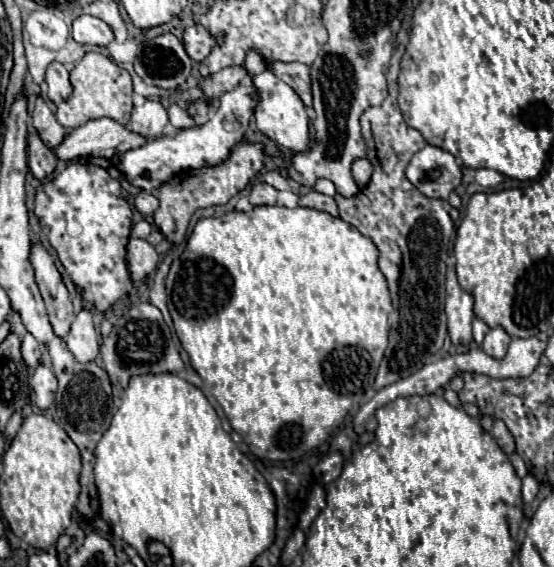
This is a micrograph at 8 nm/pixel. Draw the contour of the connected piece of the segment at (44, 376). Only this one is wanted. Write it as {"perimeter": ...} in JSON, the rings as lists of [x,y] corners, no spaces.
{"perimeter":[[[39,365],[29,379],[29,385],[35,391],[35,405],[39,409],[49,409],[55,401],[55,389],[57,389],[57,379],[53,371],[47,369],[45,365]]]}

